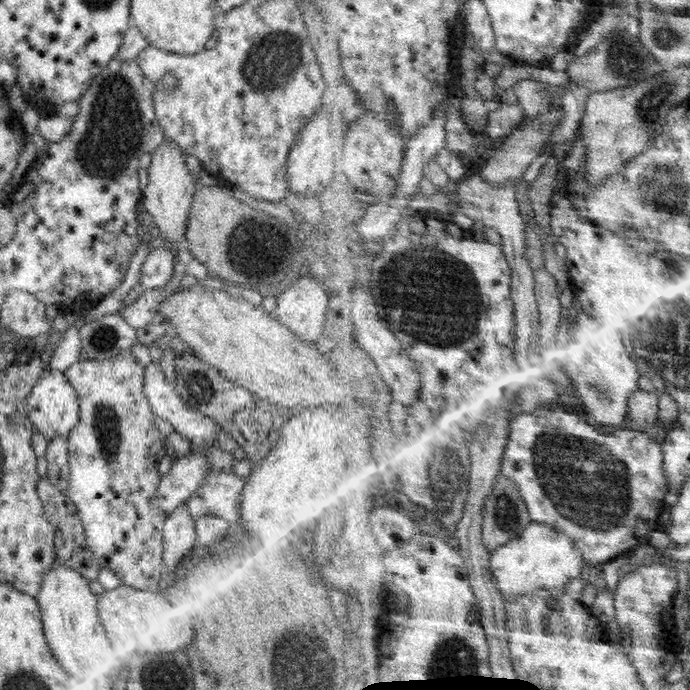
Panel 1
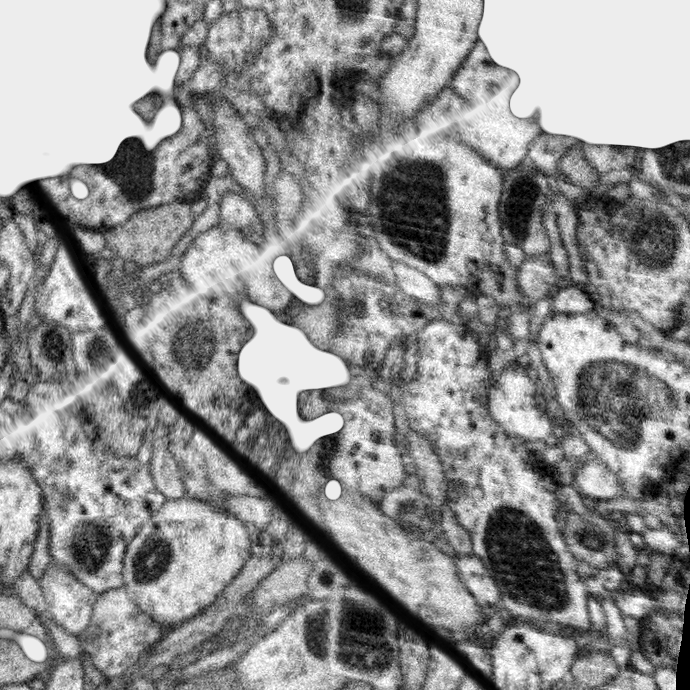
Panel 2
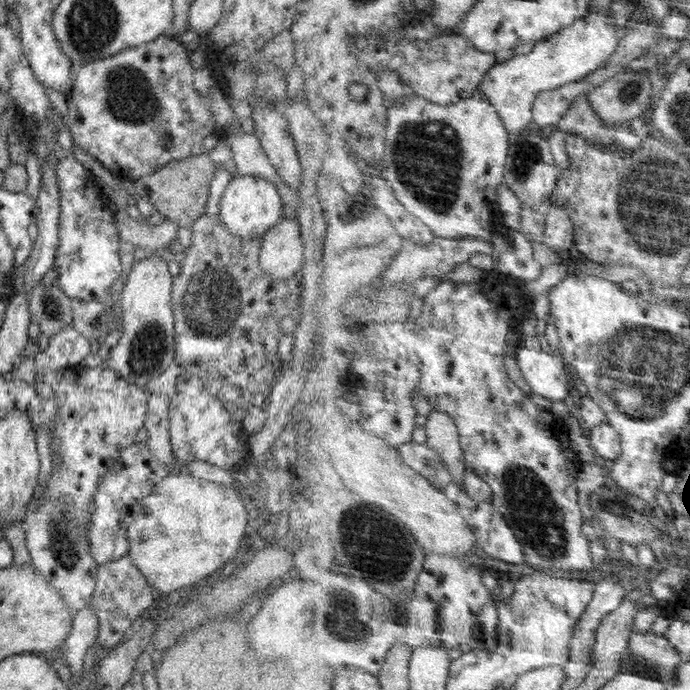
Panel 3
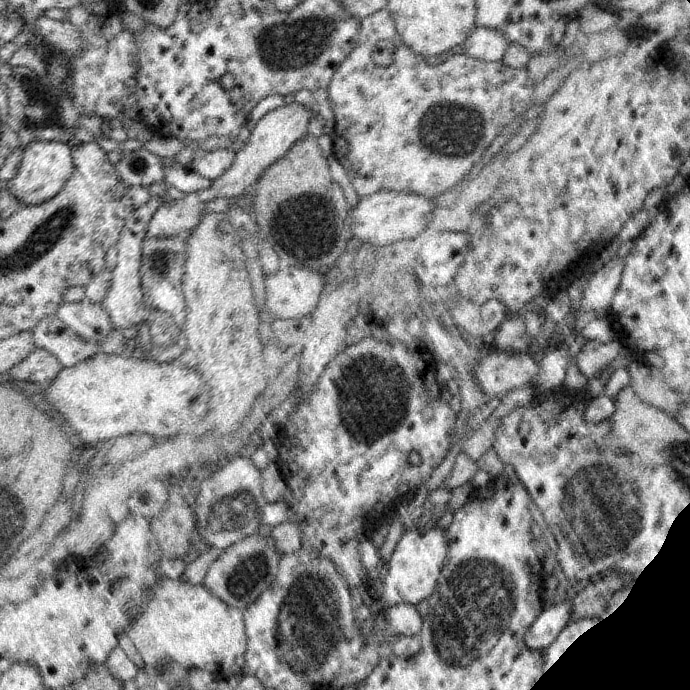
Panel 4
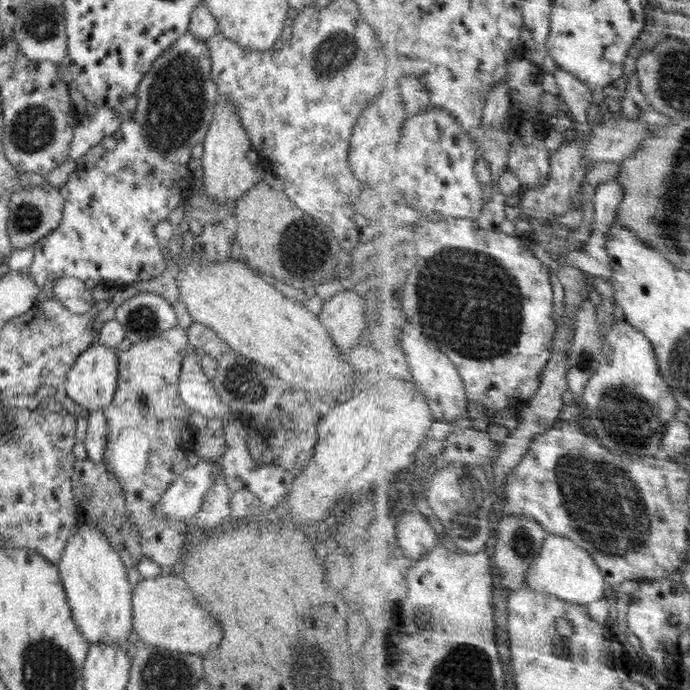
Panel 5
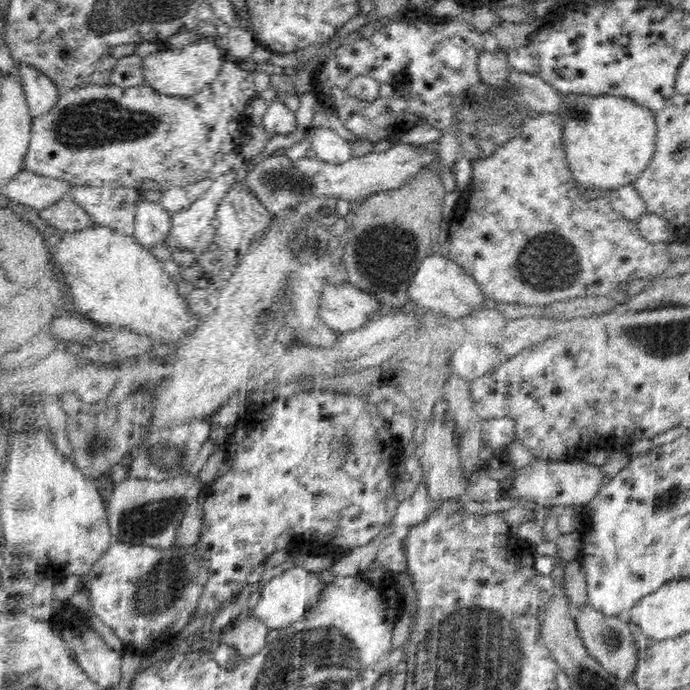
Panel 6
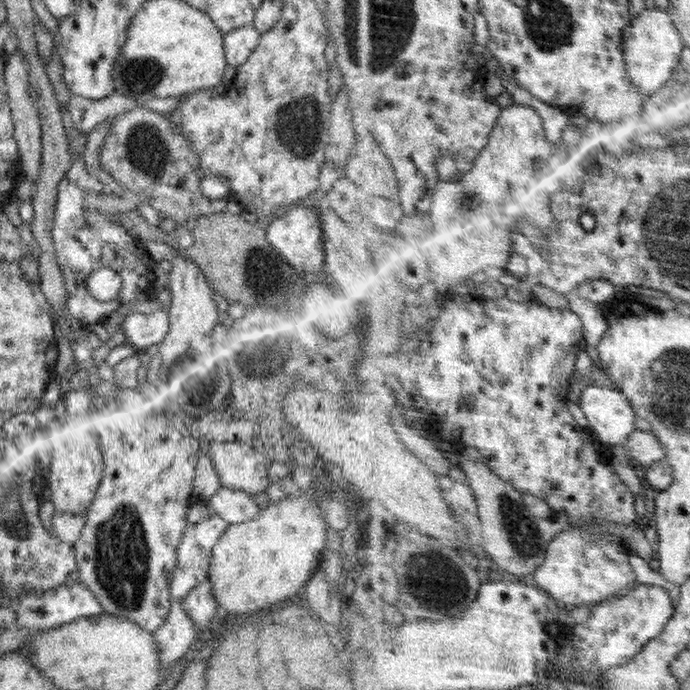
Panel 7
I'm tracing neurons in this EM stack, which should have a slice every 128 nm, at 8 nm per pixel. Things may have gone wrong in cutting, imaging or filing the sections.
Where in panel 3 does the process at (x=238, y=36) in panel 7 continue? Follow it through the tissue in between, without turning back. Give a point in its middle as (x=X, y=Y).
(x=207, y=11)

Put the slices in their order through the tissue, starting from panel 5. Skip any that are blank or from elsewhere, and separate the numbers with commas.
5, 1, 4, 6, 7, 3, 2

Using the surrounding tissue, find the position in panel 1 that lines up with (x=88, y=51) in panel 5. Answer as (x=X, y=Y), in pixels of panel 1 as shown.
(x=31, y=68)

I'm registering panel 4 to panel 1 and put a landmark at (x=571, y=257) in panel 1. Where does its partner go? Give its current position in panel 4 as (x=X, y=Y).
(x=490, y=481)

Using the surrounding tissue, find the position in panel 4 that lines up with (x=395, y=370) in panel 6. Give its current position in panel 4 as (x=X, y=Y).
(x=375, y=311)

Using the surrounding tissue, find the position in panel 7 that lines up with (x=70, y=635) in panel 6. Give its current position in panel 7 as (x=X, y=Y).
(x=628, y=629)

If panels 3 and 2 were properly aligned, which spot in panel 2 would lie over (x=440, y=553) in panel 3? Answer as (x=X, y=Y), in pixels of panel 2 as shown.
(x=420, y=603)

